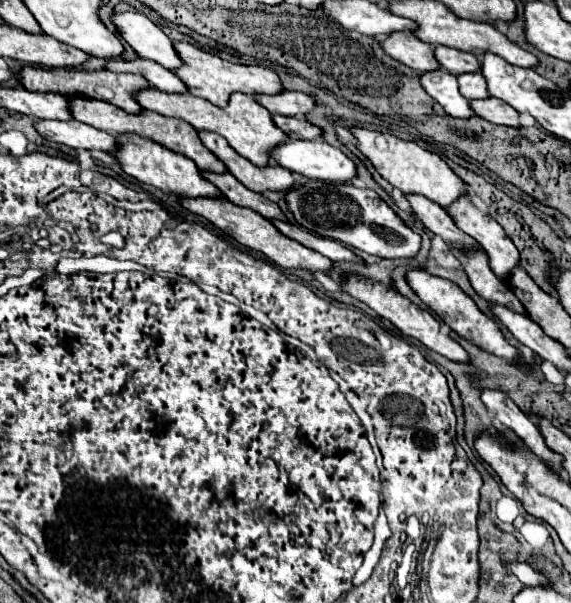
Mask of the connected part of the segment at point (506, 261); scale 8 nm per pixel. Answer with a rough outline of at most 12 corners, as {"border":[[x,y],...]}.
{"border":[[463,196],[447,212],[507,280],[519,250],[491,216]]}

